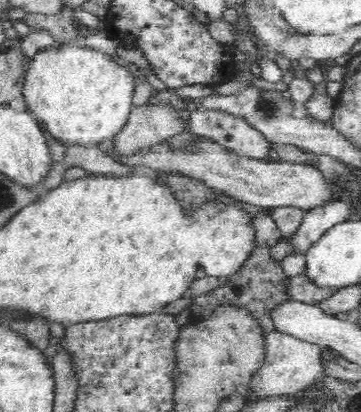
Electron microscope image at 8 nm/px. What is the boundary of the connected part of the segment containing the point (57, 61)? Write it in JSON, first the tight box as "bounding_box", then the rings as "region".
{"bounding_box":[23,42,136,146],"region":[[[75,42],[59,43],[44,47],[31,59],[23,85],[23,96],[28,111],[35,113],[41,127],[66,145],[90,146],[113,139],[126,126],[135,103],[134,77],[136,72],[128,61],[115,54],[108,55],[92,47],[79,47]]]}

